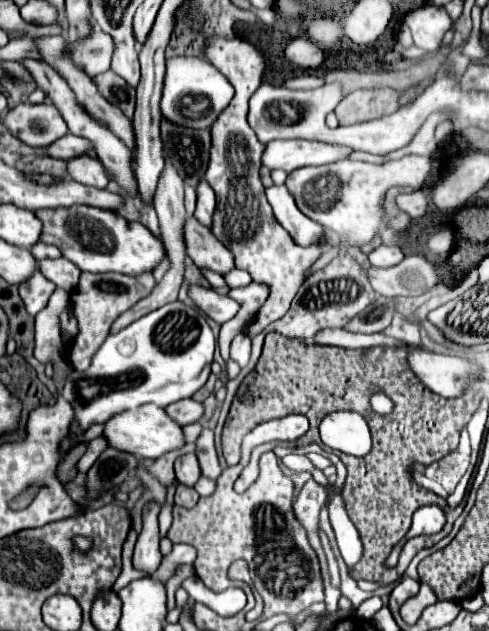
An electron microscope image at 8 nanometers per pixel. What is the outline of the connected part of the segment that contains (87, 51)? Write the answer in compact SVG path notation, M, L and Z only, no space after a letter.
M94 29L90 35L70 43L70 59L76 67L80 67L86 75L94 77L110 69L110 61L114 55L114 39L100 29Z

